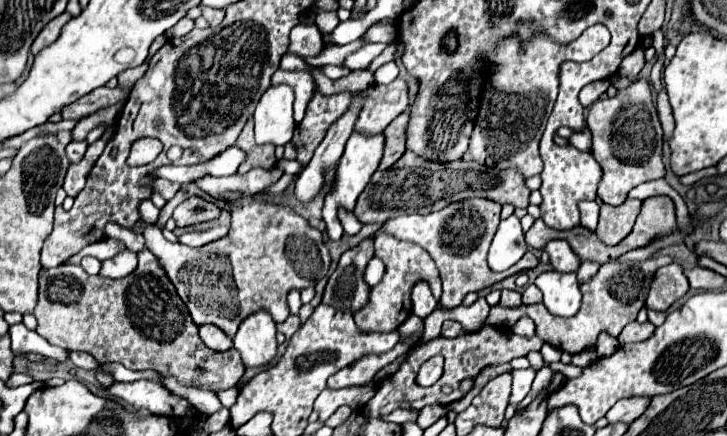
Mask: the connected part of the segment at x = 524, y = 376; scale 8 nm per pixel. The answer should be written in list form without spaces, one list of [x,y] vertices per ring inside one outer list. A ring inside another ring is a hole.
[[[529,367],[527,373],[523,373],[521,369],[519,371],[513,371],[513,387],[511,387],[511,399],[509,399],[509,405],[519,405],[525,395],[529,393],[531,389],[531,383],[535,379],[535,371]]]

